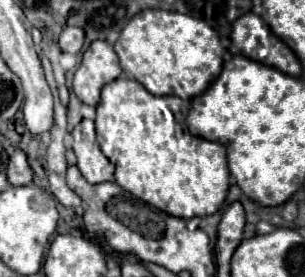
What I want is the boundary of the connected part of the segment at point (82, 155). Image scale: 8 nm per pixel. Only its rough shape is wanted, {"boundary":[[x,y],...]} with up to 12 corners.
{"boundary":[[94,121],[74,131],[78,169],[88,183],[112,181],[114,165],[96,143]]}

